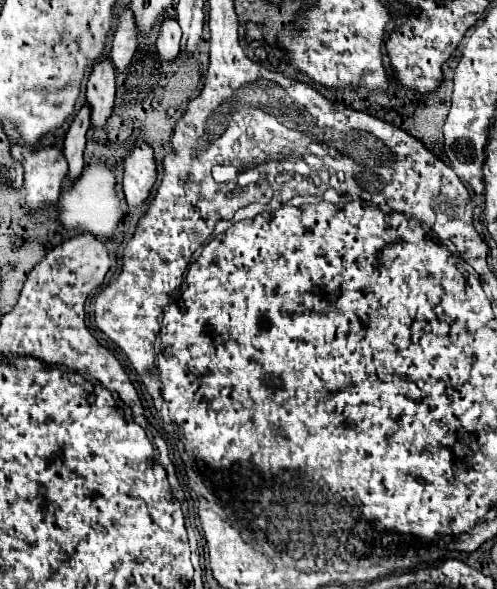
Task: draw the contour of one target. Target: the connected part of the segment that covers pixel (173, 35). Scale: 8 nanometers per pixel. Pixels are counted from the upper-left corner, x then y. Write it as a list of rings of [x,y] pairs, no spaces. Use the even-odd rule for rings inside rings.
[[[166,18],[160,26],[160,36],[156,40],[156,52],[164,62],[176,60],[180,52],[180,26],[176,20]]]

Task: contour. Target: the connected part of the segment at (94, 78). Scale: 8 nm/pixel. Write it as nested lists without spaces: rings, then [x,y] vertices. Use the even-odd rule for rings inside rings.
[[[102,60],[94,66],[86,86],[86,104],[90,106],[90,126],[94,130],[102,130],[106,126],[112,116],[114,100],[114,66],[110,66],[108,60]]]

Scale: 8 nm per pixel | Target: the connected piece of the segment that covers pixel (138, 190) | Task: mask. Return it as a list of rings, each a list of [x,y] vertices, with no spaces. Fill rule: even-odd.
[[[138,142],[124,160],[124,194],[130,210],[142,206],[156,182],[154,152],[146,142]]]

